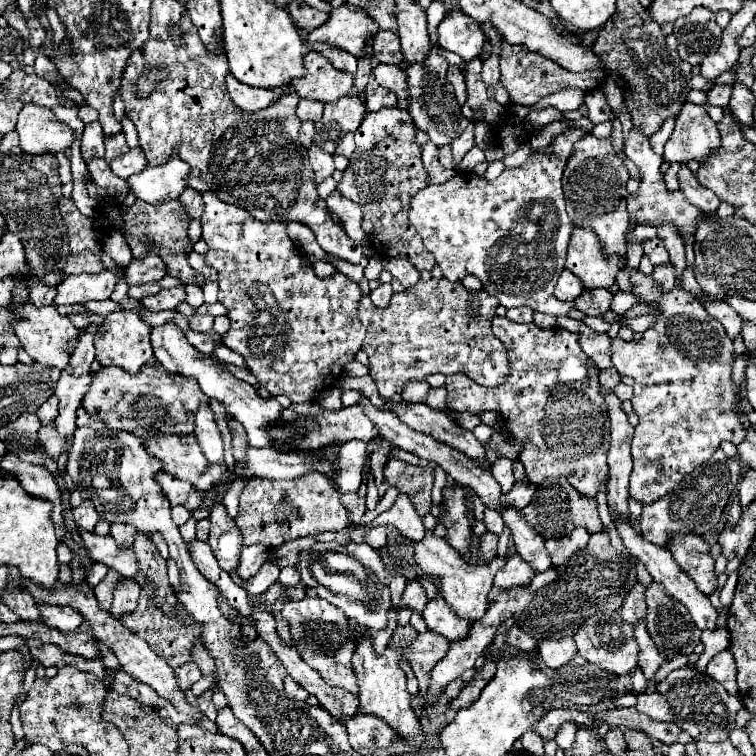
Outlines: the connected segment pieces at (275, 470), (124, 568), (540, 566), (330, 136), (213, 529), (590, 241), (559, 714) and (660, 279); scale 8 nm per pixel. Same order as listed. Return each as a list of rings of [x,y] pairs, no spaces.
[[[330,443],[316,451],[290,451],[290,453],[282,453],[276,449],[250,447],[248,449],[248,471],[240,471],[240,467],[234,467],[234,473],[236,475],[256,475],[256,477],[266,477],[266,479],[296,479],[306,473],[312,473],[316,469],[316,465],[322,463],[324,459],[334,459],[340,453],[340,449],[342,449],[342,443]]]
[[[80,531],[84,545],[88,547],[88,553],[92,555],[92,559],[96,559],[96,563],[104,563],[110,569],[118,571],[124,577],[136,577],[138,573],[138,561],[136,555],[132,551],[132,547],[120,547],[112,535],[100,537],[88,531]]]
[[[506,509],[502,513],[504,523],[512,529],[514,545],[518,555],[534,569],[534,571],[546,571],[550,567],[550,555],[544,549],[544,539],[540,535],[534,535],[534,531],[528,527],[528,523],[522,519],[518,511]]]
[[[348,95],[338,103],[328,103],[324,107],[322,119],[316,121],[314,145],[320,145],[326,153],[334,155],[336,143],[344,137],[344,133],[356,131],[364,115],[366,115],[366,103],[360,97]]]
[[[214,505],[210,513],[210,537],[208,545],[212,547],[220,567],[228,573],[236,571],[240,565],[240,551],[242,551],[242,539],[240,529],[236,523],[228,517],[224,505]]]
[[[582,227],[574,229],[568,245],[566,269],[582,281],[584,289],[610,289],[622,265],[624,259],[620,255],[604,255],[604,243],[600,243],[596,233]]]
[[[552,709],[548,711],[542,721],[536,725],[536,731],[544,737],[544,739],[554,739],[560,725],[564,721],[576,721],[576,723],[584,723],[584,725],[590,725],[592,723],[592,717],[588,717],[586,713],[582,711],[576,711],[576,709]]]
[[[668,265],[668,267],[656,267],[654,273],[652,273],[652,279],[656,281],[658,289],[662,293],[668,293],[676,287],[676,275],[674,275],[674,267]]]

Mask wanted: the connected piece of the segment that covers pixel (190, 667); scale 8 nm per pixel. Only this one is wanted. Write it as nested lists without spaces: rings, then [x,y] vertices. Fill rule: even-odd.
[[[188,661],[188,663],[184,663],[182,667],[176,669],[176,675],[180,679],[180,687],[186,691],[190,685],[194,685],[200,679],[202,673],[200,673],[200,667],[194,661]]]

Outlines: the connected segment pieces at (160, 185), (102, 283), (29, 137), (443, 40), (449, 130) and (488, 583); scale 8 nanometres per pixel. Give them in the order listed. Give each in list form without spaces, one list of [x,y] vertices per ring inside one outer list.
[[[170,155],[162,165],[148,165],[140,175],[128,179],[134,195],[150,205],[160,205],[168,199],[180,197],[188,185],[188,163],[180,157]]]
[[[102,271],[96,275],[90,275],[90,273],[68,275],[64,281],[56,285],[54,307],[74,305],[74,303],[84,305],[88,301],[108,299],[114,285],[116,285],[116,273],[112,271]]]
[[[26,103],[18,113],[16,131],[20,135],[20,149],[32,155],[66,151],[74,141],[74,133],[68,125],[60,123],[48,107],[34,103]]]
[[[450,11],[438,25],[438,43],[464,61],[472,61],[480,55],[484,39],[482,27],[462,11]]]
[[[432,49],[432,55],[428,55],[428,63],[424,63],[424,67],[410,67],[406,71],[406,79],[408,79],[408,87],[412,95],[410,117],[414,119],[416,127],[426,131],[426,135],[438,147],[450,145],[468,127],[468,119],[460,111],[460,105],[454,97],[454,89],[446,81],[446,69],[448,69],[448,63],[436,53],[436,49]]]
[[[426,531],[426,537],[420,543],[416,543],[416,563],[420,565],[420,569],[428,577],[440,579],[442,595],[444,595],[446,603],[450,605],[450,609],[456,611],[458,617],[468,619],[468,621],[476,621],[476,619],[484,617],[484,613],[490,605],[488,591],[492,589],[494,575],[504,567],[506,561],[496,557],[490,563],[484,563],[484,565],[470,565],[456,551],[452,551],[452,547],[446,543],[446,539],[434,537],[432,531]]]

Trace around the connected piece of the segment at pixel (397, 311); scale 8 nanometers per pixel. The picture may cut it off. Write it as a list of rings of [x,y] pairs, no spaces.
[[[430,279],[430,281],[418,281],[412,289],[406,289],[402,293],[394,293],[390,299],[390,305],[384,309],[378,309],[370,303],[370,297],[364,295],[358,307],[360,321],[366,325],[368,333],[364,339],[362,349],[368,355],[370,361],[370,377],[376,381],[378,391],[382,397],[392,397],[400,393],[410,381],[426,381],[432,373],[452,375],[452,373],[464,373],[472,377],[476,383],[484,387],[498,387],[506,383],[510,375],[510,359],[506,347],[492,335],[490,321],[496,313],[498,299],[480,291],[468,291],[460,281],[452,283],[448,279]]]

